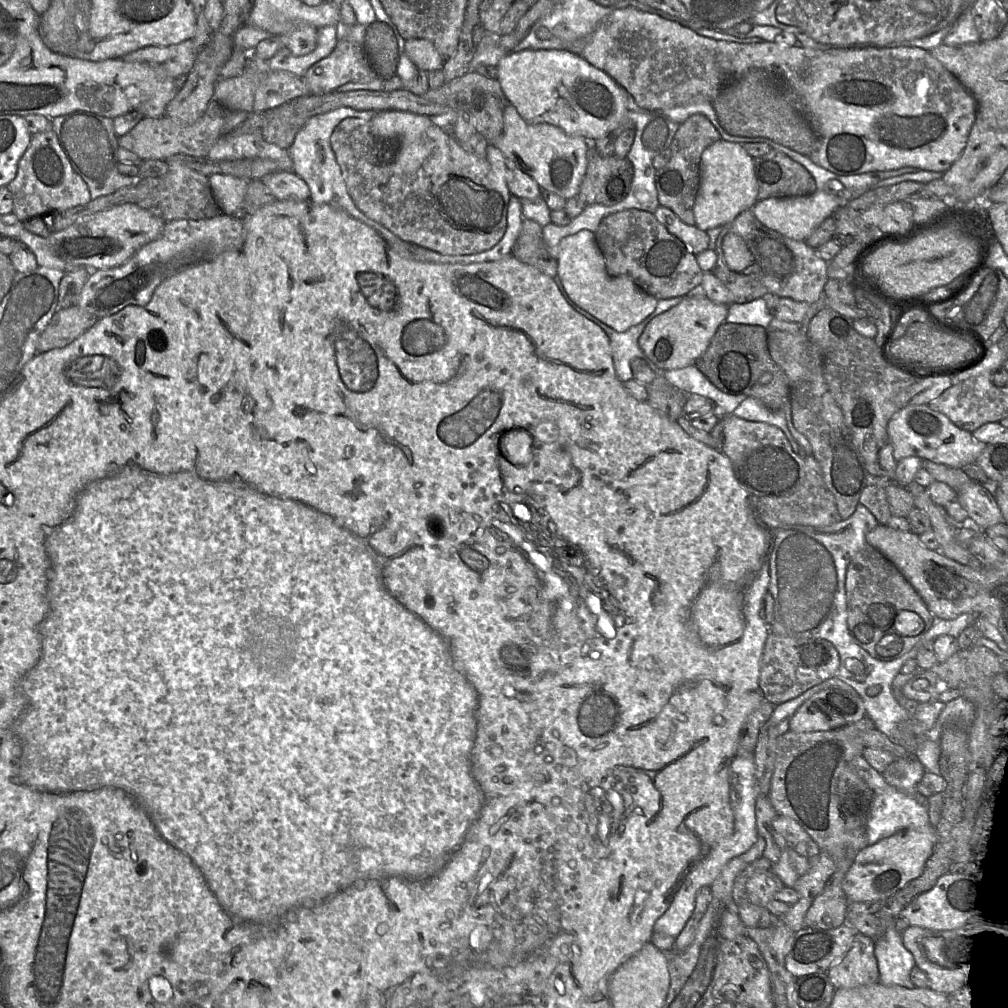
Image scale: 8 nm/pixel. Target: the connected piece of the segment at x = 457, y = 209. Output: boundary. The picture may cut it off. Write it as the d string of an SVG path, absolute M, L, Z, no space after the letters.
M343 119L333 130L330 144L348 194L356 207L398 238L451 256L476 254L493 248L507 229L508 204L512 194L505 178L493 169L486 157L466 151L452 134L441 128L432 124L426 131L426 138L430 154L413 174L393 171L393 163L383 164L380 161L379 141L371 132L370 121Z

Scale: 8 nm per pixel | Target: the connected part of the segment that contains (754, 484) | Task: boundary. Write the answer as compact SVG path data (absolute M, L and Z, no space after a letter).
M733 414L719 416L724 422L725 434L721 451L729 457L736 477L751 496L785 496L799 488L805 475L804 459L793 450L781 429Z

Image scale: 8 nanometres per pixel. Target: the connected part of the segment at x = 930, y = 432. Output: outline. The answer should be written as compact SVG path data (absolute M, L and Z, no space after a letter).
M926 404L907 405L899 409L888 423L888 435L897 462L915 456L962 469L965 465L974 463L987 446L974 438L971 432L960 429L946 415L932 410Z

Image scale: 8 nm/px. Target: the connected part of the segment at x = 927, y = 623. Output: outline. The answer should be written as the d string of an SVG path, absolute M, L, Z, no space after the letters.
M867 542L848 562L845 592L849 634L872 657L893 660L903 656L931 626L933 615L918 592L885 555Z

